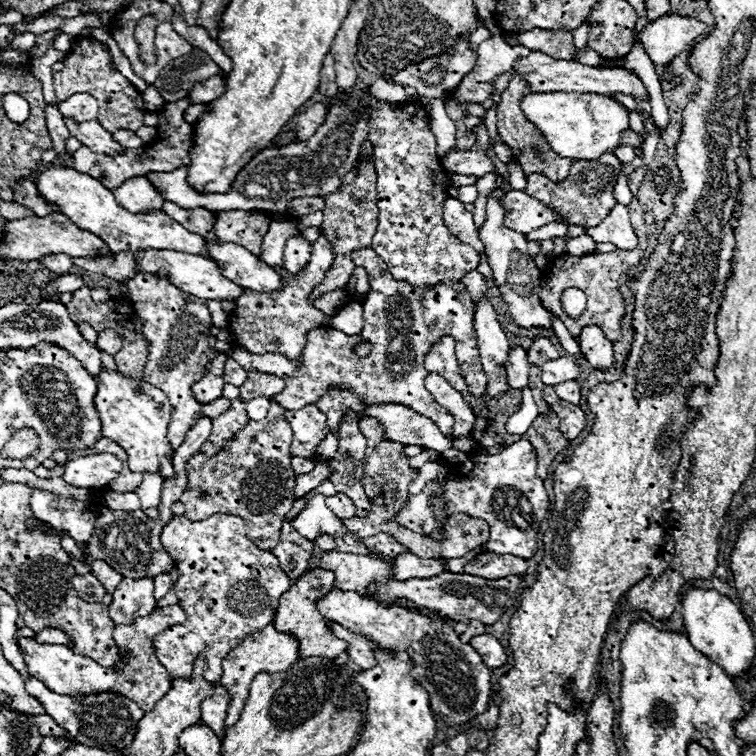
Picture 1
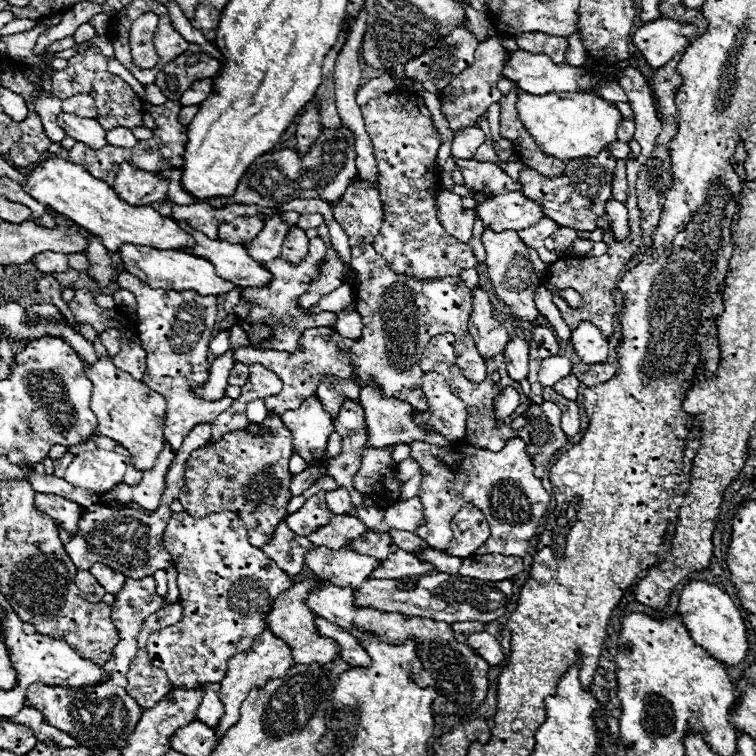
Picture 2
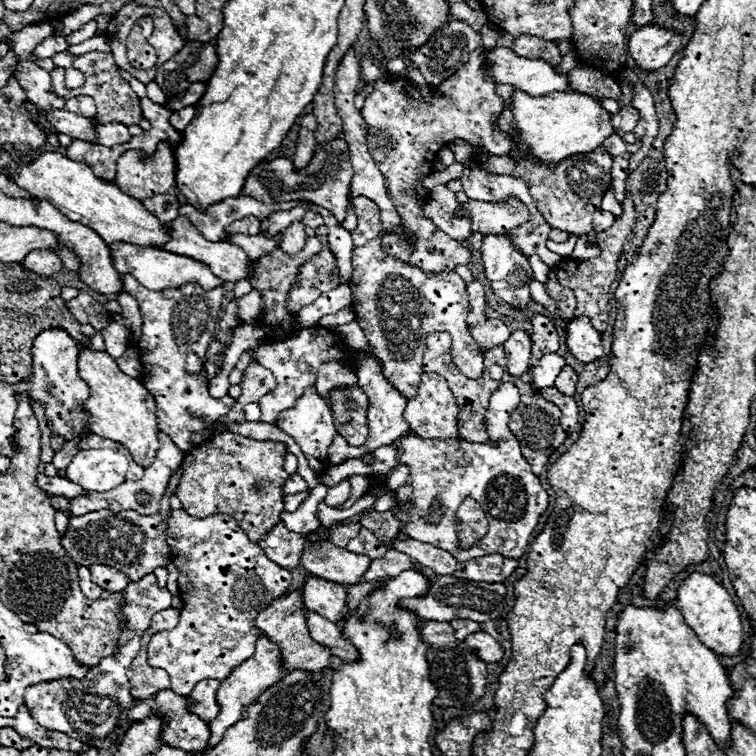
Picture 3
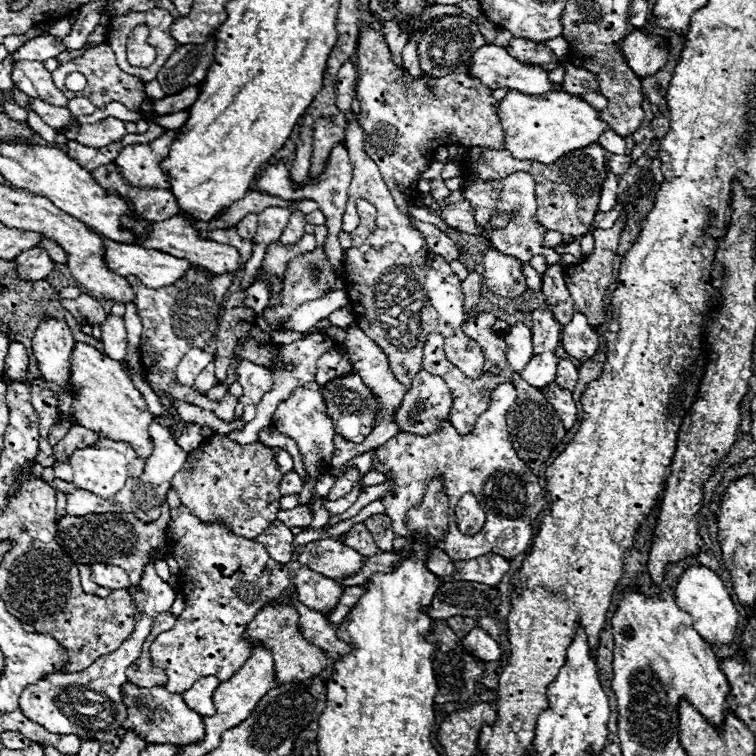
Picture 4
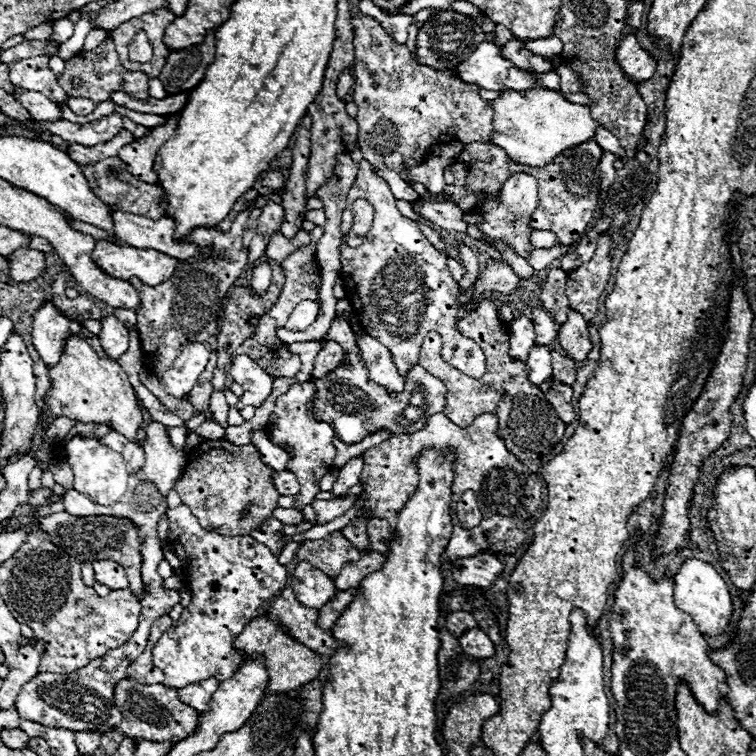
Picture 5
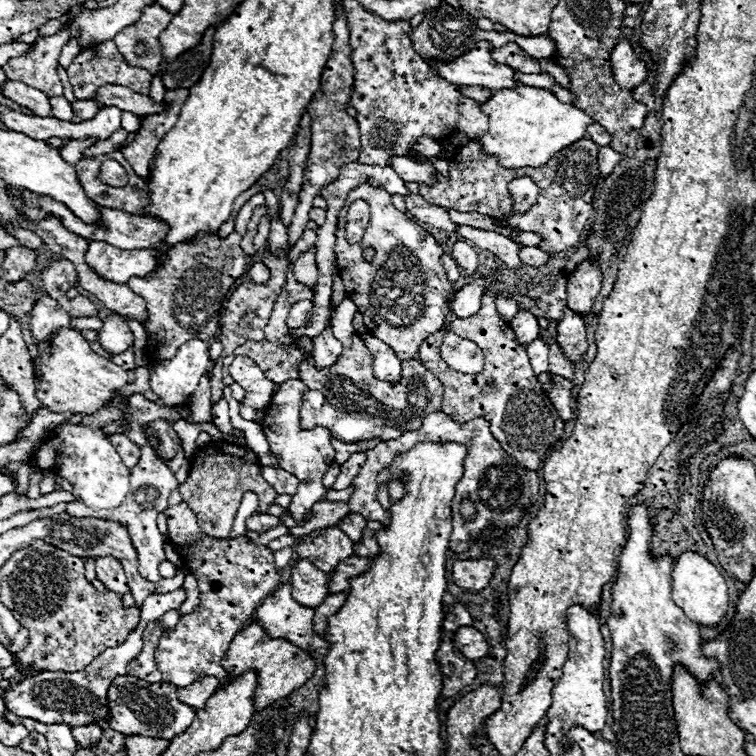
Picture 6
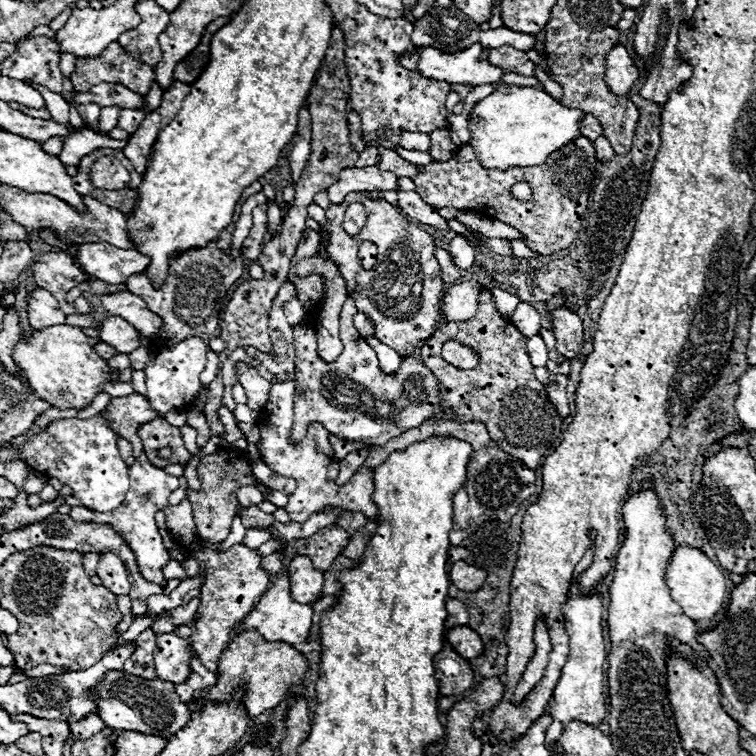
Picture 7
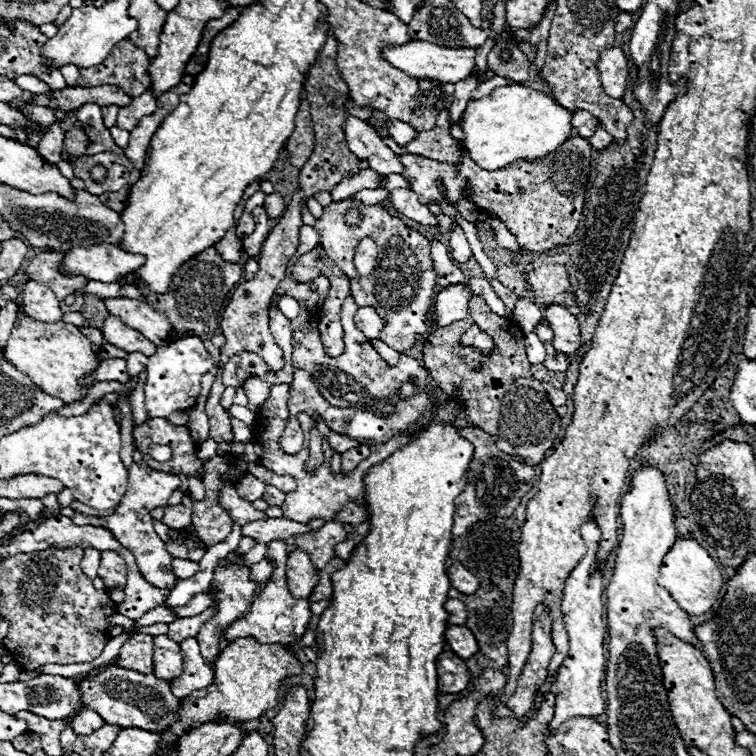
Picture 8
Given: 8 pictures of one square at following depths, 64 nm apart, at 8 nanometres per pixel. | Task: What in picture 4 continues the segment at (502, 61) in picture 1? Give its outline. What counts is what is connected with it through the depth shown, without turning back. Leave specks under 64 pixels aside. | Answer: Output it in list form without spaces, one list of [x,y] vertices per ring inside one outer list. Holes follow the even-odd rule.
[[[366,26],[360,30],[360,40],[358,40],[358,48],[356,48],[358,60],[356,60],[356,68],[358,68],[358,88],[356,88],[356,98],[360,100],[360,126],[364,128],[364,148],[368,152],[368,156],[372,160],[376,160],[380,174],[384,176],[384,182],[388,184],[388,190],[392,192],[394,204],[402,208],[402,212],[408,216],[408,220],[412,220],[414,228],[424,236],[428,252],[434,256],[442,256],[448,264],[452,260],[460,260],[462,252],[458,250],[458,246],[444,234],[440,232],[436,226],[426,224],[426,222],[418,222],[408,214],[408,206],[412,204],[412,198],[418,198],[418,180],[420,180],[420,172],[424,172],[424,168],[428,168],[428,164],[434,160],[434,154],[440,146],[450,146],[450,144],[464,144],[464,146],[482,146],[482,148],[496,148],[496,150],[504,150],[504,132],[500,126],[500,118],[498,118],[498,108],[500,108],[500,100],[496,100],[492,96],[492,88],[484,88],[484,84],[480,84],[480,80],[476,80],[476,76],[470,76],[470,60],[466,60],[466,64],[460,64],[450,76],[444,76],[440,80],[428,78],[426,74],[422,74],[420,80],[414,80],[402,66],[396,66],[390,60],[390,50],[388,44],[384,42],[380,30]],[[404,192],[410,194],[410,198],[404,198]]]

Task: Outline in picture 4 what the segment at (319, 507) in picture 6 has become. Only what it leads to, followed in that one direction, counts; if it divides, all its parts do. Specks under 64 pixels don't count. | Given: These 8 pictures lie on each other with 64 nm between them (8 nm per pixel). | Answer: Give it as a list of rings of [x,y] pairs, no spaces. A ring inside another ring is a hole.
[[[358,482],[358,484],[356,484],[356,488],[354,488],[348,496],[344,496],[342,500],[336,500],[336,502],[324,500],[324,506],[326,506],[332,514],[342,514],[342,512],[346,512],[346,510],[348,510],[356,500],[358,500],[360,492],[362,492],[362,488],[360,488],[360,482]]]

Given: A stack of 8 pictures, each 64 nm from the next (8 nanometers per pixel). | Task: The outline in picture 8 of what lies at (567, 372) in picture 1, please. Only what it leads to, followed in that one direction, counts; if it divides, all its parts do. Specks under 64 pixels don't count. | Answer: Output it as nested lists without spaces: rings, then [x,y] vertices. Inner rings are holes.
[[[526,334],[524,338],[526,342],[526,356],[528,356],[528,362],[530,364],[542,364],[546,360],[546,350],[544,350],[544,342],[534,334]]]

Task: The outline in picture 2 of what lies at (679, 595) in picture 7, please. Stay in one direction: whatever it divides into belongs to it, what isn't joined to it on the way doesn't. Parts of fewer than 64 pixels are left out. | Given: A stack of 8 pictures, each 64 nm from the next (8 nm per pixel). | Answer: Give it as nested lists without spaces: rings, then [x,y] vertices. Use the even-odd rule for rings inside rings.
[[[692,580],[688,586],[684,586],[680,594],[678,612],[694,644],[700,644],[700,648],[704,648],[710,656],[716,656],[716,660],[722,660],[722,664],[728,664],[728,666],[736,666],[746,658],[748,654],[746,626],[740,610],[724,590],[706,582]]]

